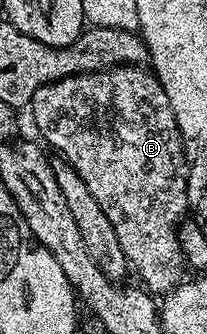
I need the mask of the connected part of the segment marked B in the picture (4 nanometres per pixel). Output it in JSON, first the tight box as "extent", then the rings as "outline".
{"extent":[29,65,189,294],"outline":[[[125,65],[112,69],[106,69],[103,72],[79,73],[75,76],[61,78],[60,81],[50,82],[48,85],[41,86],[36,94],[33,95],[29,106],[29,113],[35,120],[35,125],[39,128],[39,133],[56,149],[58,156],[62,160],[68,161],[77,175],[85,183],[85,187],[101,203],[101,211],[109,215],[109,223],[113,223],[113,231],[117,231],[117,239],[121,243],[121,251],[125,251],[130,268],[139,272],[139,277],[144,286],[152,294],[167,293],[170,289],[175,289],[179,285],[179,280],[183,277],[185,258],[183,248],[179,242],[179,230],[189,213],[189,202],[187,199],[187,175],[189,172],[189,153],[185,148],[185,142],[182,133],[179,132],[179,124],[173,115],[173,107],[169,103],[169,95],[165,95],[163,84],[159,81],[154,72],[148,71],[143,67],[134,65]]]}

